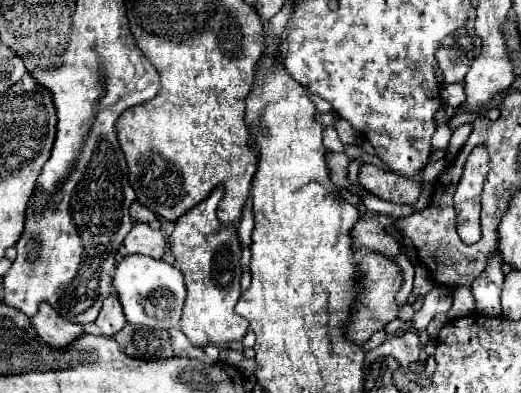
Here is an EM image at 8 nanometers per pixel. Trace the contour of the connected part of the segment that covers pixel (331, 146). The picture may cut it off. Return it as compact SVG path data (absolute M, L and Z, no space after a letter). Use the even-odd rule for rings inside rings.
M325 128L323 144L327 146L327 150L335 150L335 152L339 152L339 154L345 150L345 146L343 146L343 142L339 140L339 136L337 136L337 130L335 130L335 128Z

